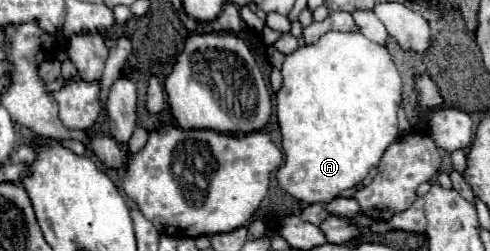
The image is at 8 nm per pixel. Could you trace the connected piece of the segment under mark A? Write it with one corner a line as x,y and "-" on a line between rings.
334,31
322,35
322,39
318,43
300,47
292,55
288,55
286,61
282,63
282,77
284,77
282,89
276,93
276,113
278,113
278,125
280,125
280,133
282,133
282,151
286,155
286,161
276,169
276,173
274,173
276,181
278,181
280,189
284,189
288,195
292,195
298,201
304,201
308,205
330,201
330,199
338,197
342,191
346,191
346,189
354,187
358,181
362,181
368,175
368,171
378,165
378,161
380,161
382,153
386,151
386,147
398,137
396,103
402,97
402,79
400,79
398,69
394,67
392,57
390,57
386,47
372,43
362,33
334,33

